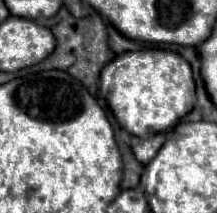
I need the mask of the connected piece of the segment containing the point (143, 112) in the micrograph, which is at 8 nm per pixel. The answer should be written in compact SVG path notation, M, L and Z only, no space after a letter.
M144 49L122 53L102 69L100 83L100 91L106 91L106 101L116 121L142 139L178 125L196 103L196 85L190 63L174 51Z

